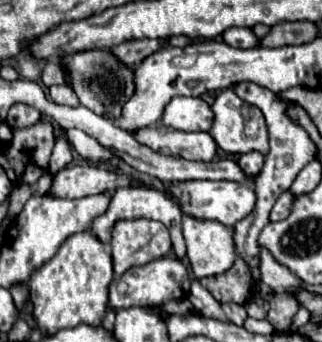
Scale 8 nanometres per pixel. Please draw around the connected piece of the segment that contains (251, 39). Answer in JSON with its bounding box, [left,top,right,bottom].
[222,27,258,49]

